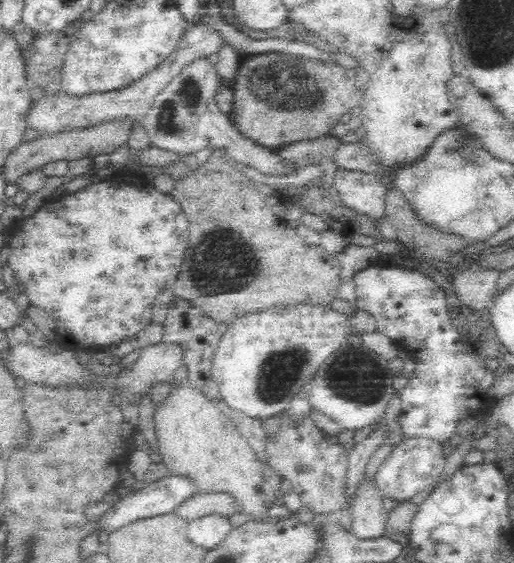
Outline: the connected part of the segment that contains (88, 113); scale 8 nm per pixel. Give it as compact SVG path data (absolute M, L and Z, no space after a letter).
M204 21L198 24L192 22L177 41L175 49L155 69L152 69L137 81L104 93L83 96L67 94L44 96L29 111L29 128L38 131L40 134L49 134L72 128L95 126L118 118L139 118L139 121L141 121L152 108L155 97L161 94L163 88L167 87L174 77L177 77L185 67L196 59L207 58L215 53L217 47L219 47L219 36L217 36L217 30L214 30L211 24L206 24Z

